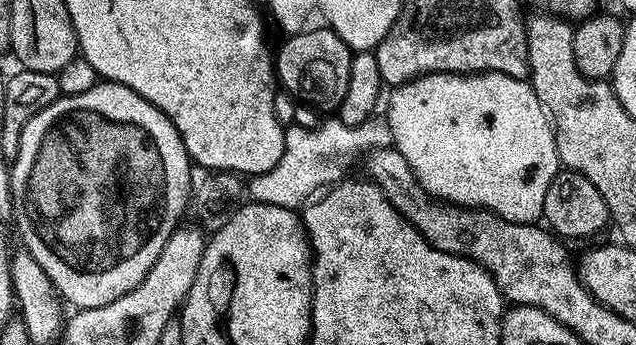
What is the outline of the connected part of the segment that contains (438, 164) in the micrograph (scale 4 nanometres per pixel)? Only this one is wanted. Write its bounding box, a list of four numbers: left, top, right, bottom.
[384,71,560,224]

